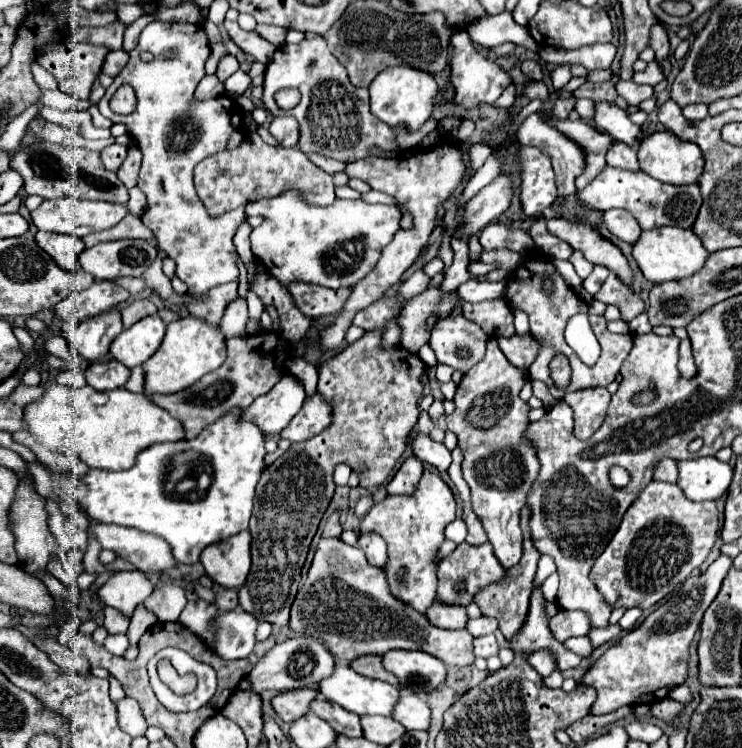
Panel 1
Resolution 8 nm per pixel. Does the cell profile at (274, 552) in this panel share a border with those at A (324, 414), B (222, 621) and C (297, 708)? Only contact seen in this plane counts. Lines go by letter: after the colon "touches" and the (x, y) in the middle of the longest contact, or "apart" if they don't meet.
A: touches (326, 426)
B: touches (249, 613)
C: apart

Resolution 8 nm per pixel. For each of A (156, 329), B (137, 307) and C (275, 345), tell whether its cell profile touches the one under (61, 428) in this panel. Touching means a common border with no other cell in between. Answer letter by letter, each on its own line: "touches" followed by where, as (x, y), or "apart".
A: apart
B: apart
C: touches (170, 415)

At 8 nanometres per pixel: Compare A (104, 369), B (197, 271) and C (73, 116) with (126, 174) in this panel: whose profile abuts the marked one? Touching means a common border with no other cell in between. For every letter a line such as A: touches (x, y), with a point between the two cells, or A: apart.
A: apart
B: touches (141, 162)
C: apart

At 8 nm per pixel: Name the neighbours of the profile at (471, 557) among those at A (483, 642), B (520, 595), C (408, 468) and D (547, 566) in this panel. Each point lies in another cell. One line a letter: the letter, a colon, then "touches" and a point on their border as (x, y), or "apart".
A: apart
B: touches (487, 585)
C: apart
D: apart

